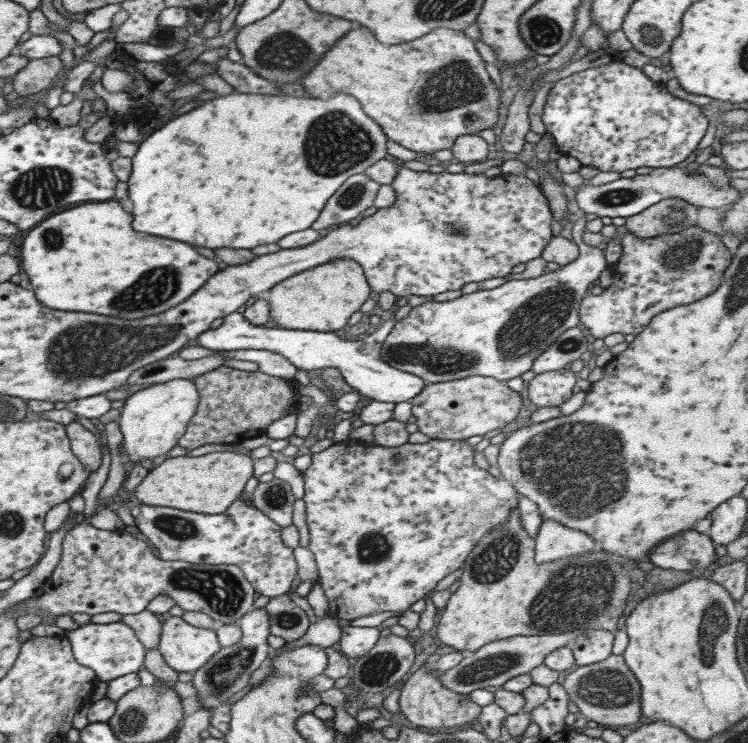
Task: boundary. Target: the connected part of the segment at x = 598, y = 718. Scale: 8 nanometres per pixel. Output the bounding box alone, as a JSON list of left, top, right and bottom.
[562,654,640,726]

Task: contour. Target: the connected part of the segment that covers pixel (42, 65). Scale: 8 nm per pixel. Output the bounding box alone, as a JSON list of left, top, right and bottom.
[11,56,62,96]

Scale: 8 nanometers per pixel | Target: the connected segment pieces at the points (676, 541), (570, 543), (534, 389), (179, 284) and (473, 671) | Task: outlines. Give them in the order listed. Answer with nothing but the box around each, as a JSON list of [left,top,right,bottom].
[[647,528,721,571],[534,520,595,562],[527,367,574,407],[21,201,217,320],[438,629,582,696]]

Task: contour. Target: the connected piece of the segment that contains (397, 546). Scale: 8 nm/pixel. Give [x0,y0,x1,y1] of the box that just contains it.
[303,439,517,620]

